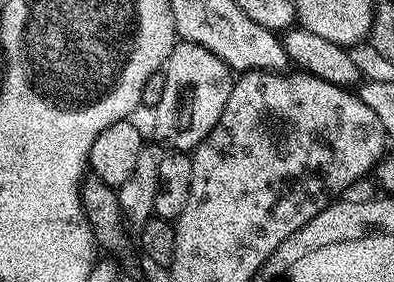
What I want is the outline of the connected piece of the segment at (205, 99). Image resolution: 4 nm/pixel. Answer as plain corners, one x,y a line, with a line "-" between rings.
180,40
165,66
165,91
161,103
153,106
155,133
164,146
175,151
191,151
213,131
229,99
236,78
233,70
205,46
191,40

